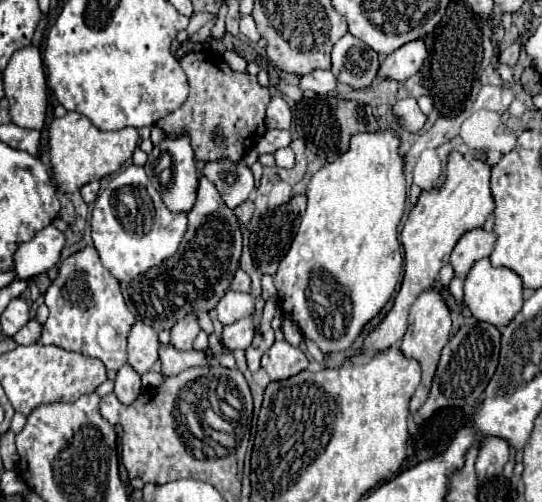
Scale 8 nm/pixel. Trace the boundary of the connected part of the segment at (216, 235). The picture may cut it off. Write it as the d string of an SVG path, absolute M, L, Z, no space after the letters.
M199 179L197 203L187 215L187 231L175 255L165 259L159 267L135 277L125 289L127 307L143 319L143 323L175 323L177 317L195 315L201 329L213 333L209 313L219 299L229 291L241 259L241 229L235 213L225 205L221 195L209 179Z

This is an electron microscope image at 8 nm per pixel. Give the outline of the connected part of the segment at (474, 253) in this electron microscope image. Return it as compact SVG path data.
M473 229L465 233L453 253L451 253L451 267L455 271L455 277L465 279L471 271L471 267L483 259L489 257L493 249L493 231L483 231L483 229Z

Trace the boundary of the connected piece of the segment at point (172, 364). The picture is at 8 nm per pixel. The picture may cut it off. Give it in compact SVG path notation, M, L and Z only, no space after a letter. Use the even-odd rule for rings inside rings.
M173 345L159 347L159 361L161 361L163 377L173 377L189 367L197 367L197 365L203 367L209 363L203 351L177 351Z

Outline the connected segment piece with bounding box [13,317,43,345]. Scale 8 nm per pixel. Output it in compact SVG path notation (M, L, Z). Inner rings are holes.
M33 317L13 339L19 343L19 345L31 345L31 343L37 343L39 337L41 337L41 323Z

